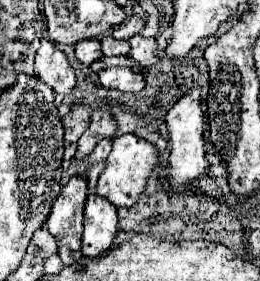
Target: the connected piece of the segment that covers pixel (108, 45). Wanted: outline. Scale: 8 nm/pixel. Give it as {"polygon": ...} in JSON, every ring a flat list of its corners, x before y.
{"polygon":[[104,36,102,40,102,52,104,56,128,56,130,43,126,40,116,40,112,36]]}

